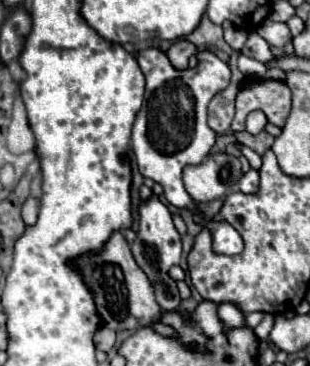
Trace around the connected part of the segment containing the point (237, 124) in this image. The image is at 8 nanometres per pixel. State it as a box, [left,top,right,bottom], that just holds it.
[231,80,291,132]

